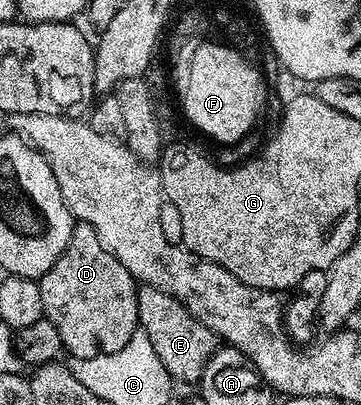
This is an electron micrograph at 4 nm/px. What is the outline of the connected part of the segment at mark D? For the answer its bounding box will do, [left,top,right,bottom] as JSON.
[38,222,140,359]

